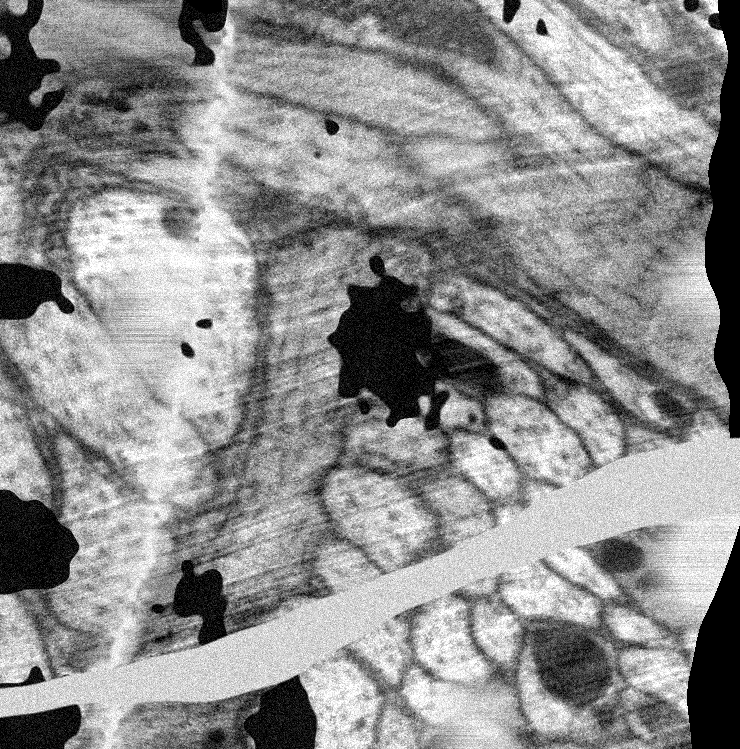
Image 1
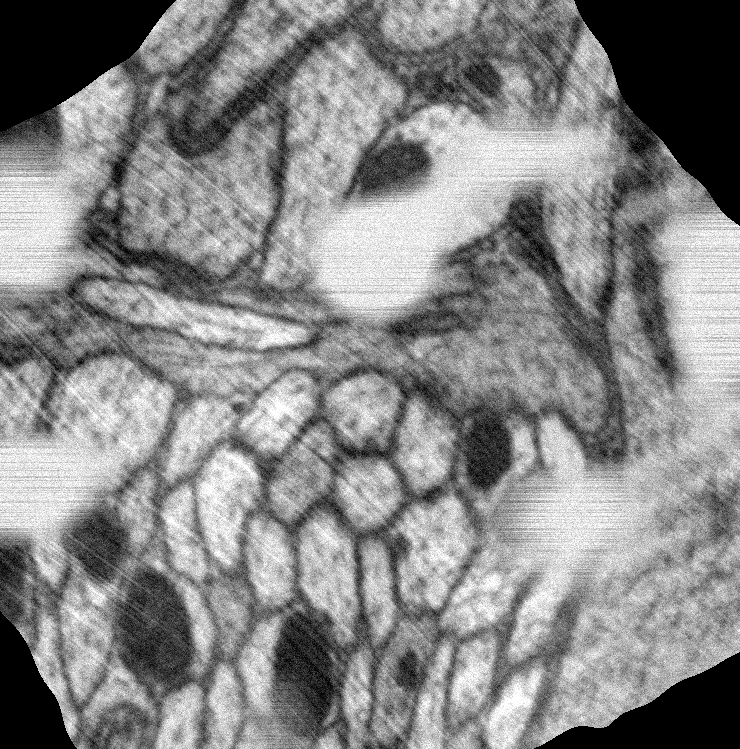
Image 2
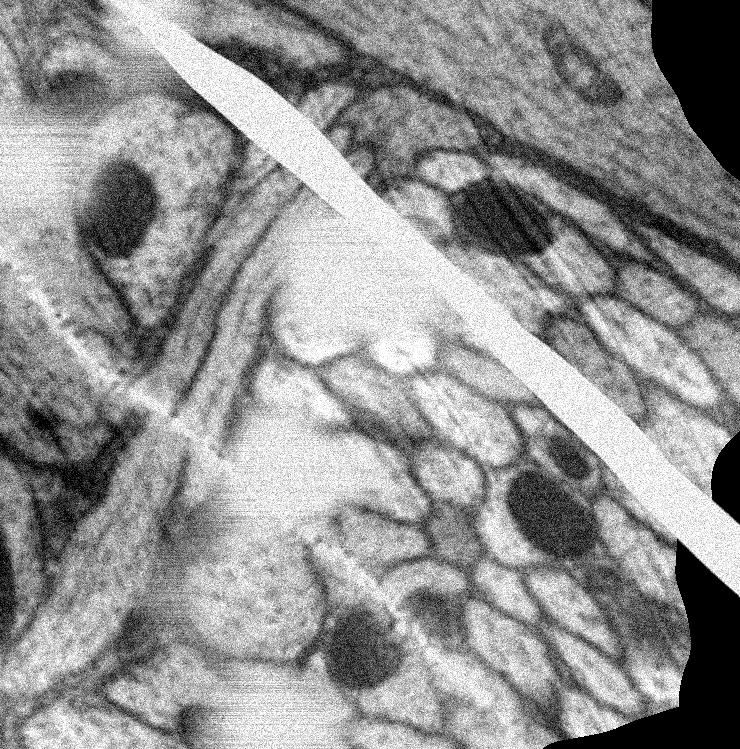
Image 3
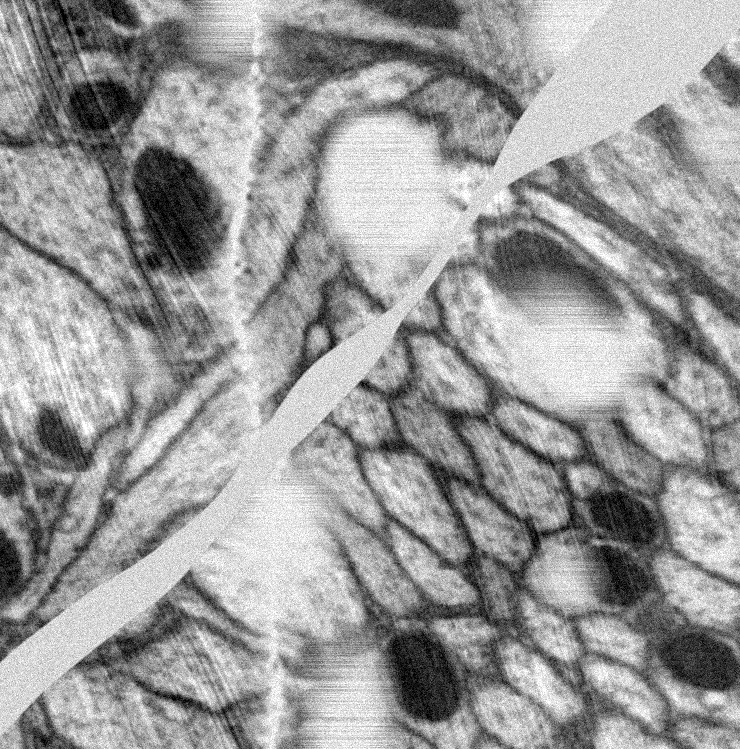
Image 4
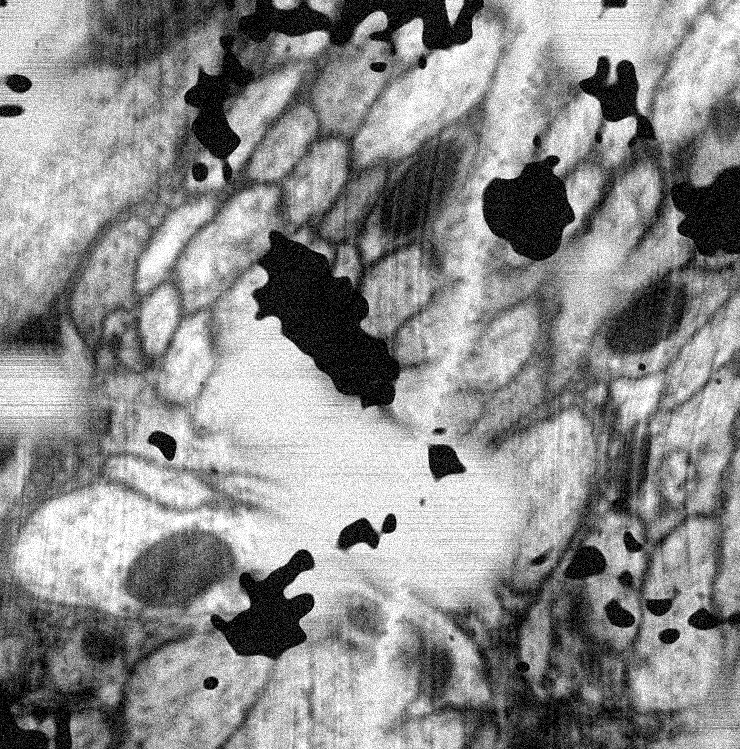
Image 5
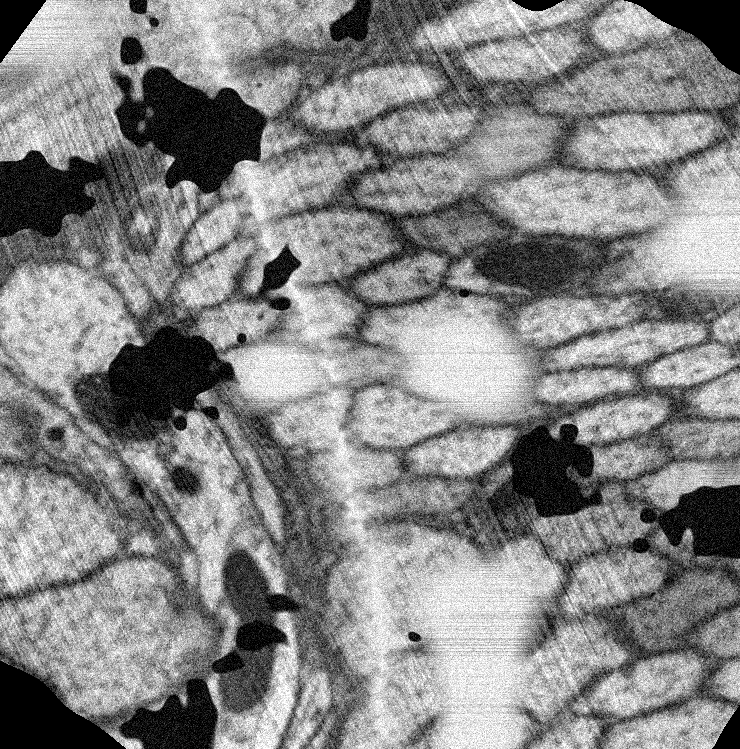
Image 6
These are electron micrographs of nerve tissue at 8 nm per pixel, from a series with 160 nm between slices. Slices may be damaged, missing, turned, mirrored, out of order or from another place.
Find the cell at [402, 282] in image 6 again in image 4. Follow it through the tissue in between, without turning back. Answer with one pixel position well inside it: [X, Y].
[555, 441]

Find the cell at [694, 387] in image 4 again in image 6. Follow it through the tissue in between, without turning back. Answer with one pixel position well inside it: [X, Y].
[436, 126]

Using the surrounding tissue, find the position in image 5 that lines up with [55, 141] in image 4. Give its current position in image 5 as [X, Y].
[139, 677]

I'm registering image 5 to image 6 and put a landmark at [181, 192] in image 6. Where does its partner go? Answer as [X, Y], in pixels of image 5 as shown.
[86, 356]

